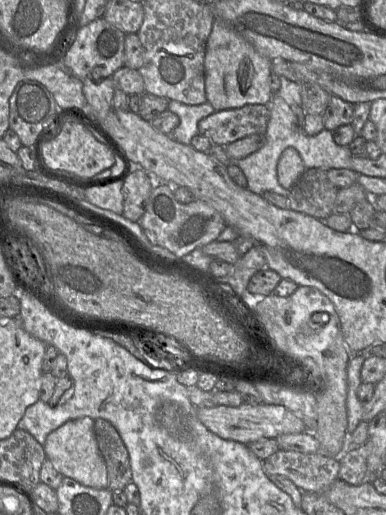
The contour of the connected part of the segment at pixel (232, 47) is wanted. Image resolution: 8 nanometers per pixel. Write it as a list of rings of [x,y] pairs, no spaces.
[[[215,18],[206,44],[204,57],[205,91],[207,102],[215,111],[241,108],[247,104],[267,105],[273,93],[269,84],[272,61],[258,53],[255,48],[222,20]]]

